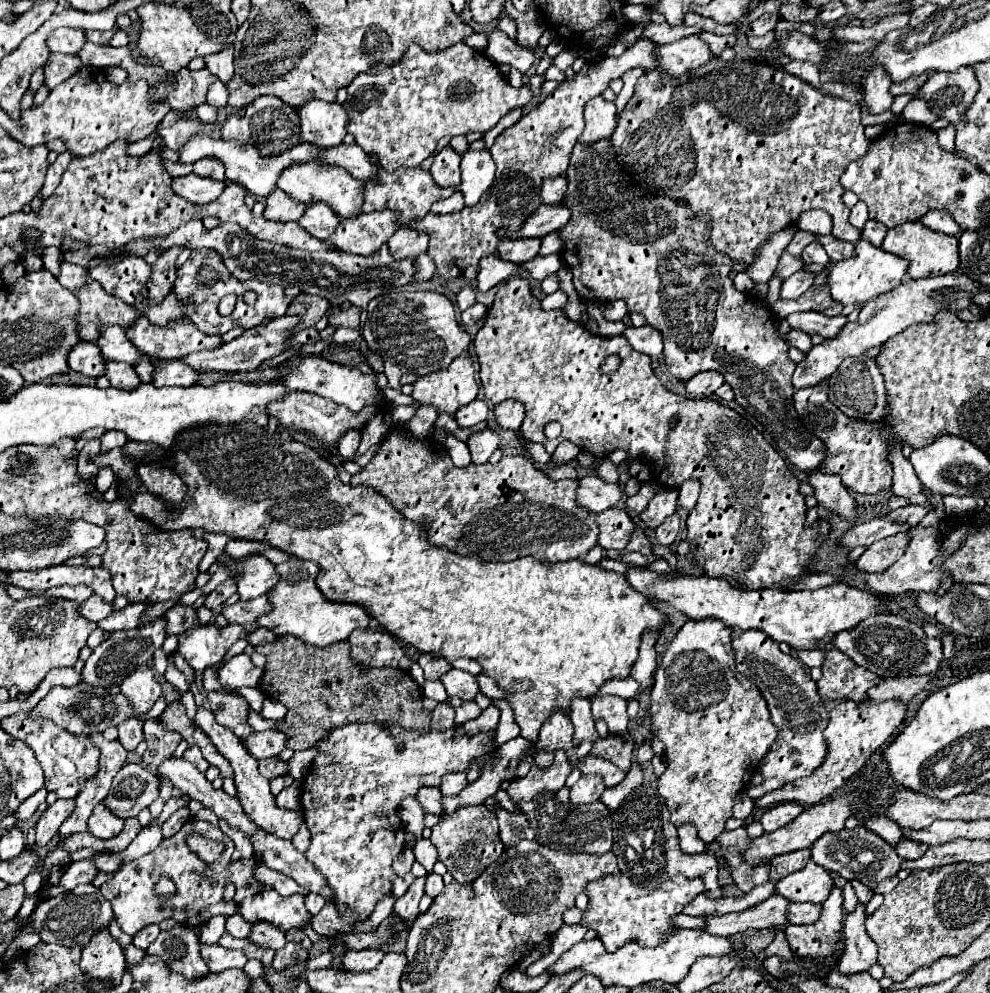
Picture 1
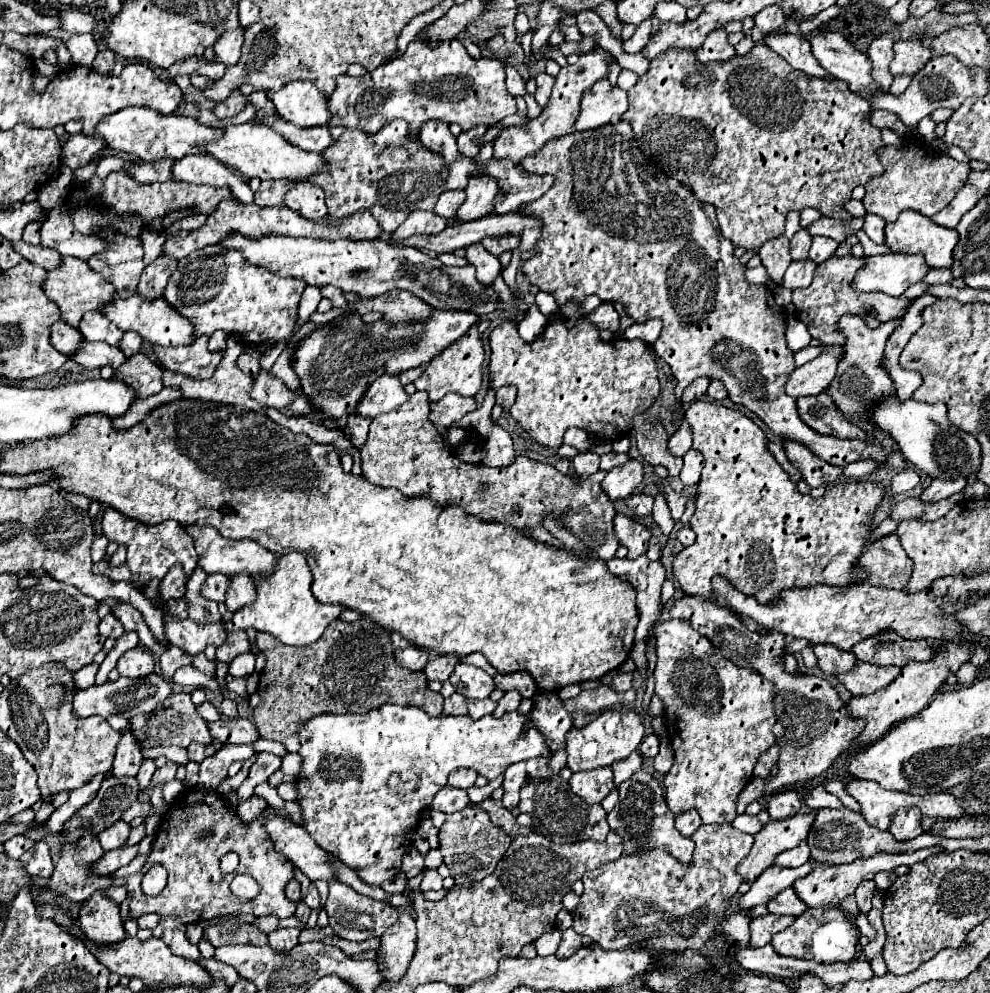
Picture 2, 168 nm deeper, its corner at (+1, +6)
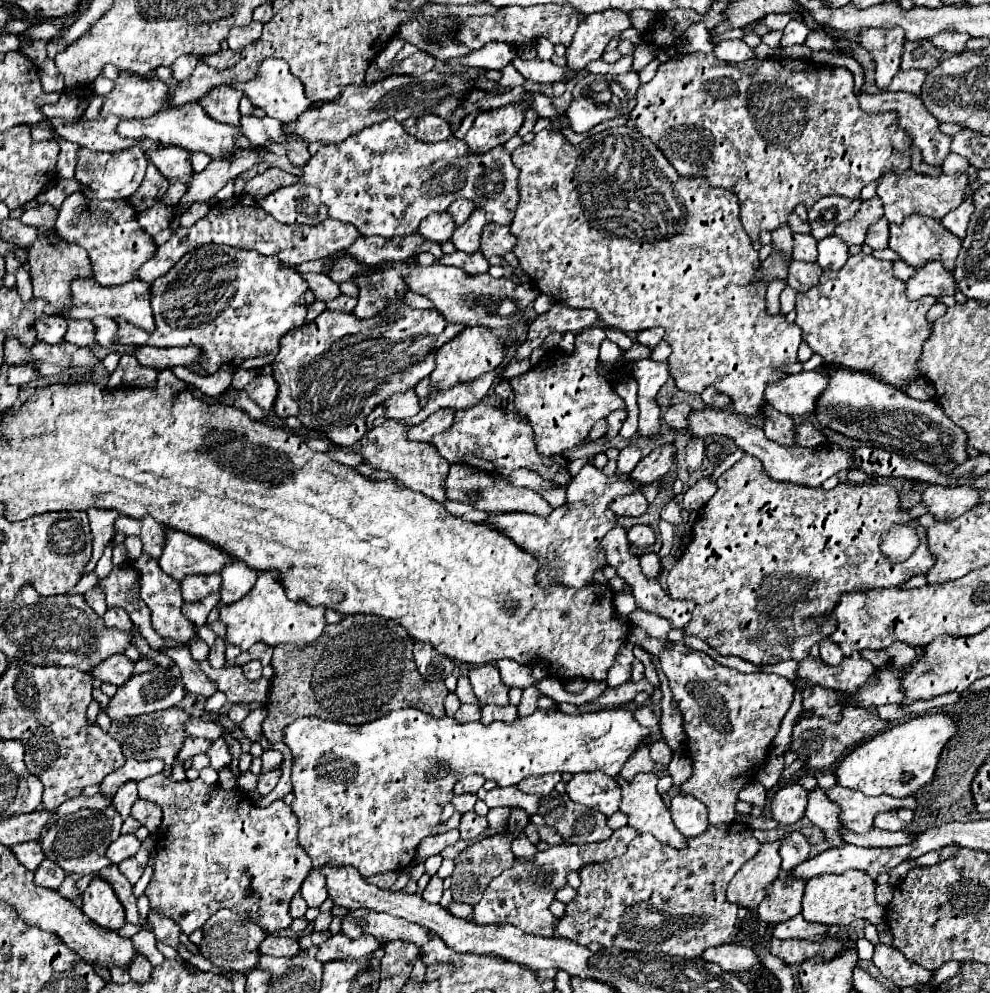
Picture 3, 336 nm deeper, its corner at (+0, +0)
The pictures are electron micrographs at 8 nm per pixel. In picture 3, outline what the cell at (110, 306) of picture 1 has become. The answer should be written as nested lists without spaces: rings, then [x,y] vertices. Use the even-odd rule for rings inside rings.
[[[44,239],[36,241],[30,247],[28,265],[30,265],[34,297],[46,299],[52,307],[70,305],[70,285],[72,285],[72,281],[76,281],[76,279],[94,279],[90,257],[86,255],[86,251],[78,245],[68,245],[66,241],[64,241],[64,245],[58,245],[58,247],[46,243]]]

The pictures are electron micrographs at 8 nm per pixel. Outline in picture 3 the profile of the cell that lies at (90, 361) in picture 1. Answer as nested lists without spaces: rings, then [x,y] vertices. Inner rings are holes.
[[[42,315],[38,317],[38,321],[34,321],[34,327],[38,331],[38,341],[58,345],[64,343],[68,321],[58,315]]]

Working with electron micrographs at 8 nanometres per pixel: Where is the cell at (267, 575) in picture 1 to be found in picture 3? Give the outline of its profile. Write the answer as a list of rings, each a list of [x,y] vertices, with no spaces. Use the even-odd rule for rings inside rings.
[[[168,529],[166,545],[162,557],[158,559],[160,569],[172,575],[174,579],[182,579],[188,573],[194,575],[212,575],[220,573],[222,565],[234,561],[224,549],[210,545],[210,541],[202,541],[200,537],[192,537],[184,531]]]

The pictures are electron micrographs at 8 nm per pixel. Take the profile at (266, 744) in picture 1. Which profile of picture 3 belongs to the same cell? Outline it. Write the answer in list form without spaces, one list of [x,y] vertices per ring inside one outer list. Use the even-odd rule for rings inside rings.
[[[192,717],[186,723],[186,731],[188,731],[190,737],[204,737],[208,741],[216,741],[222,735],[220,725],[216,725],[210,719],[202,719],[202,717]]]

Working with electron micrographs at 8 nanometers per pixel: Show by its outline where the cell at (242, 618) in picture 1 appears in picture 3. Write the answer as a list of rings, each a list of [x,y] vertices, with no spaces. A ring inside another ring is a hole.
[[[242,561],[228,563],[222,571],[222,587],[220,587],[220,603],[232,605],[240,597],[244,597],[256,583],[256,571],[242,565]]]

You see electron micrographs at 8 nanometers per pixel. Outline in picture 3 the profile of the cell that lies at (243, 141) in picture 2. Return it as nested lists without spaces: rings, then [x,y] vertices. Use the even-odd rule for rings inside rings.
[[[186,103],[180,107],[170,107],[168,111],[156,113],[146,119],[130,119],[130,121],[122,119],[118,125],[118,133],[122,137],[148,137],[154,141],[162,141],[164,145],[182,147],[192,153],[202,151],[210,159],[214,159],[214,157],[220,157],[222,153],[230,153],[230,149],[240,149],[236,141],[240,139],[242,129],[238,129],[238,125],[224,125],[210,119],[198,103]]]

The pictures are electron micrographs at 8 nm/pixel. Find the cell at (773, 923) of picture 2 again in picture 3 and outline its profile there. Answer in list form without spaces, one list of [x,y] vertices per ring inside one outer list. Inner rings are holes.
[[[796,915],[794,919],[788,919],[784,923],[778,923],[772,931],[772,937],[778,939],[810,939],[820,941],[828,933],[826,925],[814,925],[806,921],[802,915]]]

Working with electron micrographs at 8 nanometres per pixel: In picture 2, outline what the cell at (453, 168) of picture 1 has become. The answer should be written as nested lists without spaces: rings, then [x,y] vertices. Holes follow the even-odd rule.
[[[429,121],[419,127],[419,141],[439,155],[443,155],[445,163],[453,163],[457,159],[457,141],[449,131],[449,125],[443,121]]]

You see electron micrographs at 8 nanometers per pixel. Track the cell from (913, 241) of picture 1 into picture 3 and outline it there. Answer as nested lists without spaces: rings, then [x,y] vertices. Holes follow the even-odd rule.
[[[908,215],[902,225],[890,225],[890,249],[896,251],[914,269],[922,267],[928,261],[940,261],[948,271],[952,271],[954,259],[960,251],[960,243],[962,241],[954,237],[948,229],[944,229],[940,221],[924,215]]]

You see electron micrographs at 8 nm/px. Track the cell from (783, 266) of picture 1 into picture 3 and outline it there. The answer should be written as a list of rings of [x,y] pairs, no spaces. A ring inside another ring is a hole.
[[[793,233],[793,259],[804,262],[815,262],[816,245],[818,245],[818,241],[812,235]]]

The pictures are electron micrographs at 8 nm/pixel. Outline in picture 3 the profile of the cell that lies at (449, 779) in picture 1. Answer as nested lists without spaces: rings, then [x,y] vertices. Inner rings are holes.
[[[468,775],[468,777],[464,777],[462,781],[458,781],[456,785],[454,785],[454,793],[476,793],[482,785],[484,785],[484,777],[480,777],[480,775]]]

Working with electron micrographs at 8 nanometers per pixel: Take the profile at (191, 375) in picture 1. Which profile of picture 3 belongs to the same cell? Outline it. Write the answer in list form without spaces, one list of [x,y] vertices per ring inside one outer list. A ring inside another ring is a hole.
[[[122,355],[116,371],[110,375],[108,389],[156,389],[158,371],[138,363],[134,355]]]

